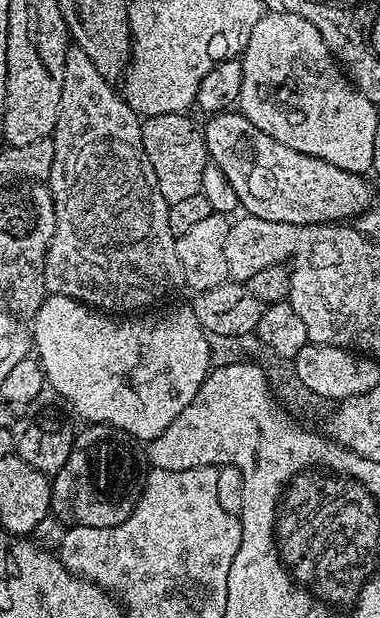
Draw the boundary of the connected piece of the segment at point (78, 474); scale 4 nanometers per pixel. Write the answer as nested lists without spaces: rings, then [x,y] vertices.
[[[104,425],[86,426],[86,431],[78,430],[73,440],[73,448],[71,449],[71,457],[67,457],[67,465],[63,465],[63,469],[59,469],[57,475],[52,476],[51,482],[51,505],[50,512],[59,521],[65,523],[66,528],[71,527],[94,527],[95,529],[107,529],[119,525],[123,521],[127,521],[127,517],[131,517],[131,513],[135,509],[135,497],[125,497],[121,499],[121,503],[107,503],[105,499],[97,497],[97,493],[93,491],[91,481],[95,481],[95,473],[89,475],[89,465],[87,465],[87,457],[85,453],[91,449],[91,441],[111,441],[117,443],[115,451],[129,451],[129,449],[121,449],[121,447],[129,447],[127,443],[134,443],[132,435],[126,431],[120,431],[117,427],[106,427]]]

